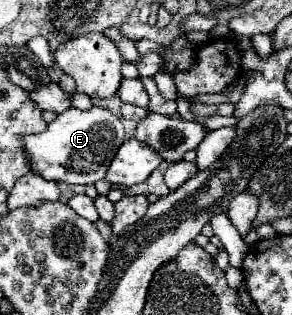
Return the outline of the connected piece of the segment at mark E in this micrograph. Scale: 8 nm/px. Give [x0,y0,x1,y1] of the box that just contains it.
[24,106,124,184]

